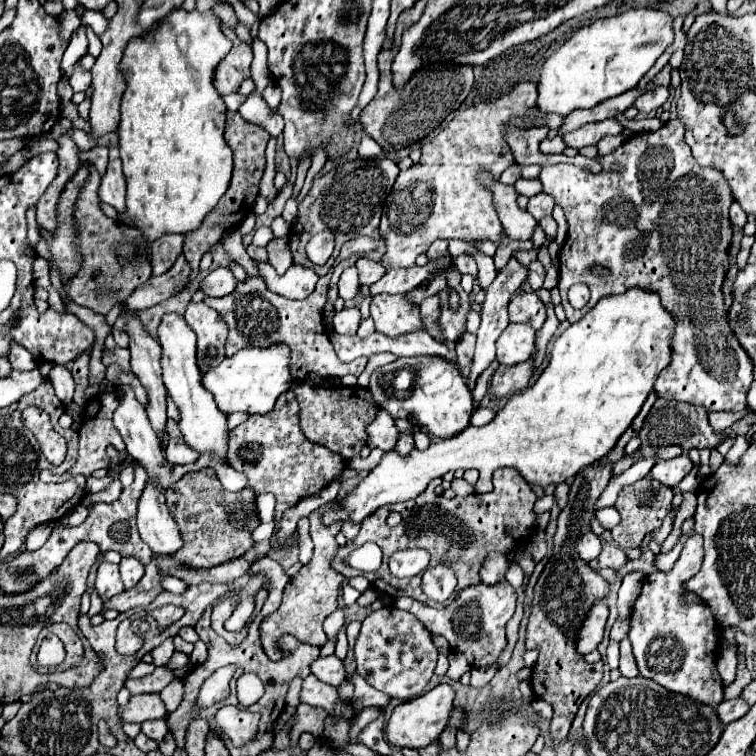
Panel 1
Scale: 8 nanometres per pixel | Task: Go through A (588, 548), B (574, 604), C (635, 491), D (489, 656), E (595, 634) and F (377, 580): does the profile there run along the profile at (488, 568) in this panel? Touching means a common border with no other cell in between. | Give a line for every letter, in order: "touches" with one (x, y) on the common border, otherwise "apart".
A: apart
B: apart
C: apart
D: touches (492, 583)
E: apart
F: touches (485, 560)

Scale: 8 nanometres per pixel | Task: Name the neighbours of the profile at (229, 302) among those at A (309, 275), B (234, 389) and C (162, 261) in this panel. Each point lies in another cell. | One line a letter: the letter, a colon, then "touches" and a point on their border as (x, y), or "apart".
A: touches (287, 296)
B: touches (265, 346)
C: apart

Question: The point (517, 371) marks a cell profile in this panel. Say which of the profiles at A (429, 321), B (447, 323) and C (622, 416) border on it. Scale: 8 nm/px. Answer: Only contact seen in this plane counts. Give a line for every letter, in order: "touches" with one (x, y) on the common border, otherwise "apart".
A: apart
B: apart
C: touches (520, 391)

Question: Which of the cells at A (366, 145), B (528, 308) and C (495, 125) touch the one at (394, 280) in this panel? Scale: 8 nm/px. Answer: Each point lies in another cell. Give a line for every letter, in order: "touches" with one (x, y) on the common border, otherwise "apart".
A: apart
B: apart
C: touches (400, 266)

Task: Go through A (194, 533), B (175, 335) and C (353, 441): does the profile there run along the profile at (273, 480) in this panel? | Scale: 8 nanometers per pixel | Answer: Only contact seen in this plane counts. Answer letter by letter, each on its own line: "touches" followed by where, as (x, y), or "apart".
A: touches (251, 489)
B: touches (227, 447)
C: touches (306, 436)

